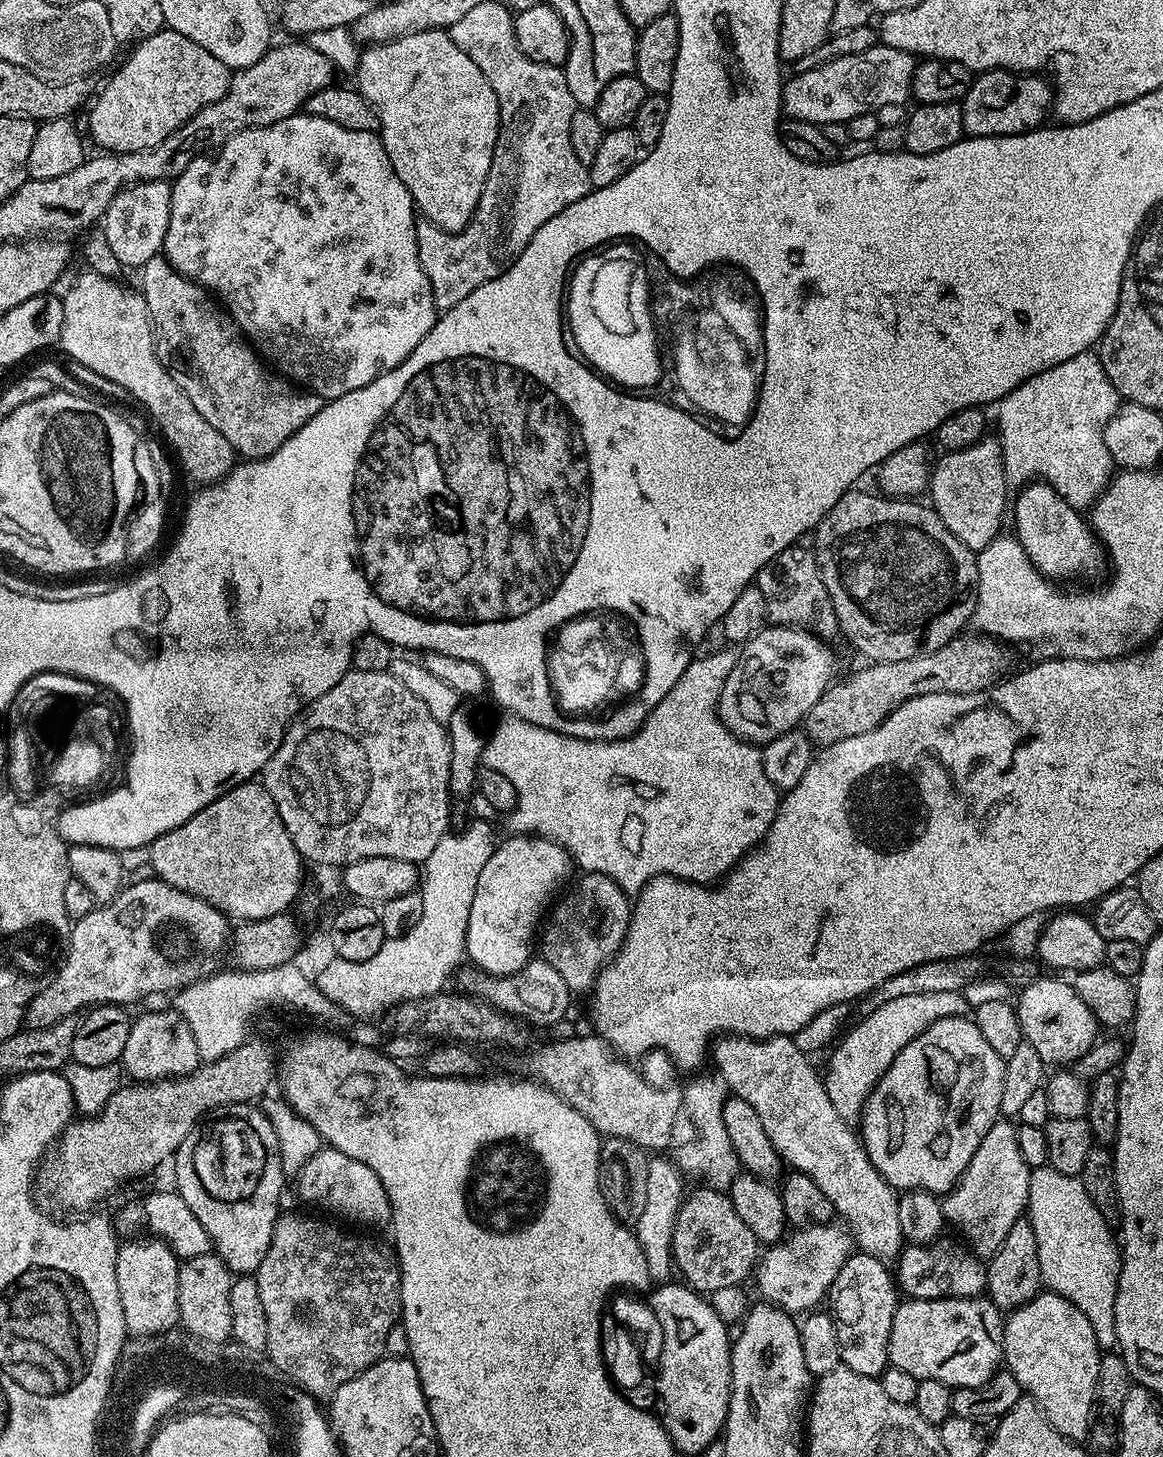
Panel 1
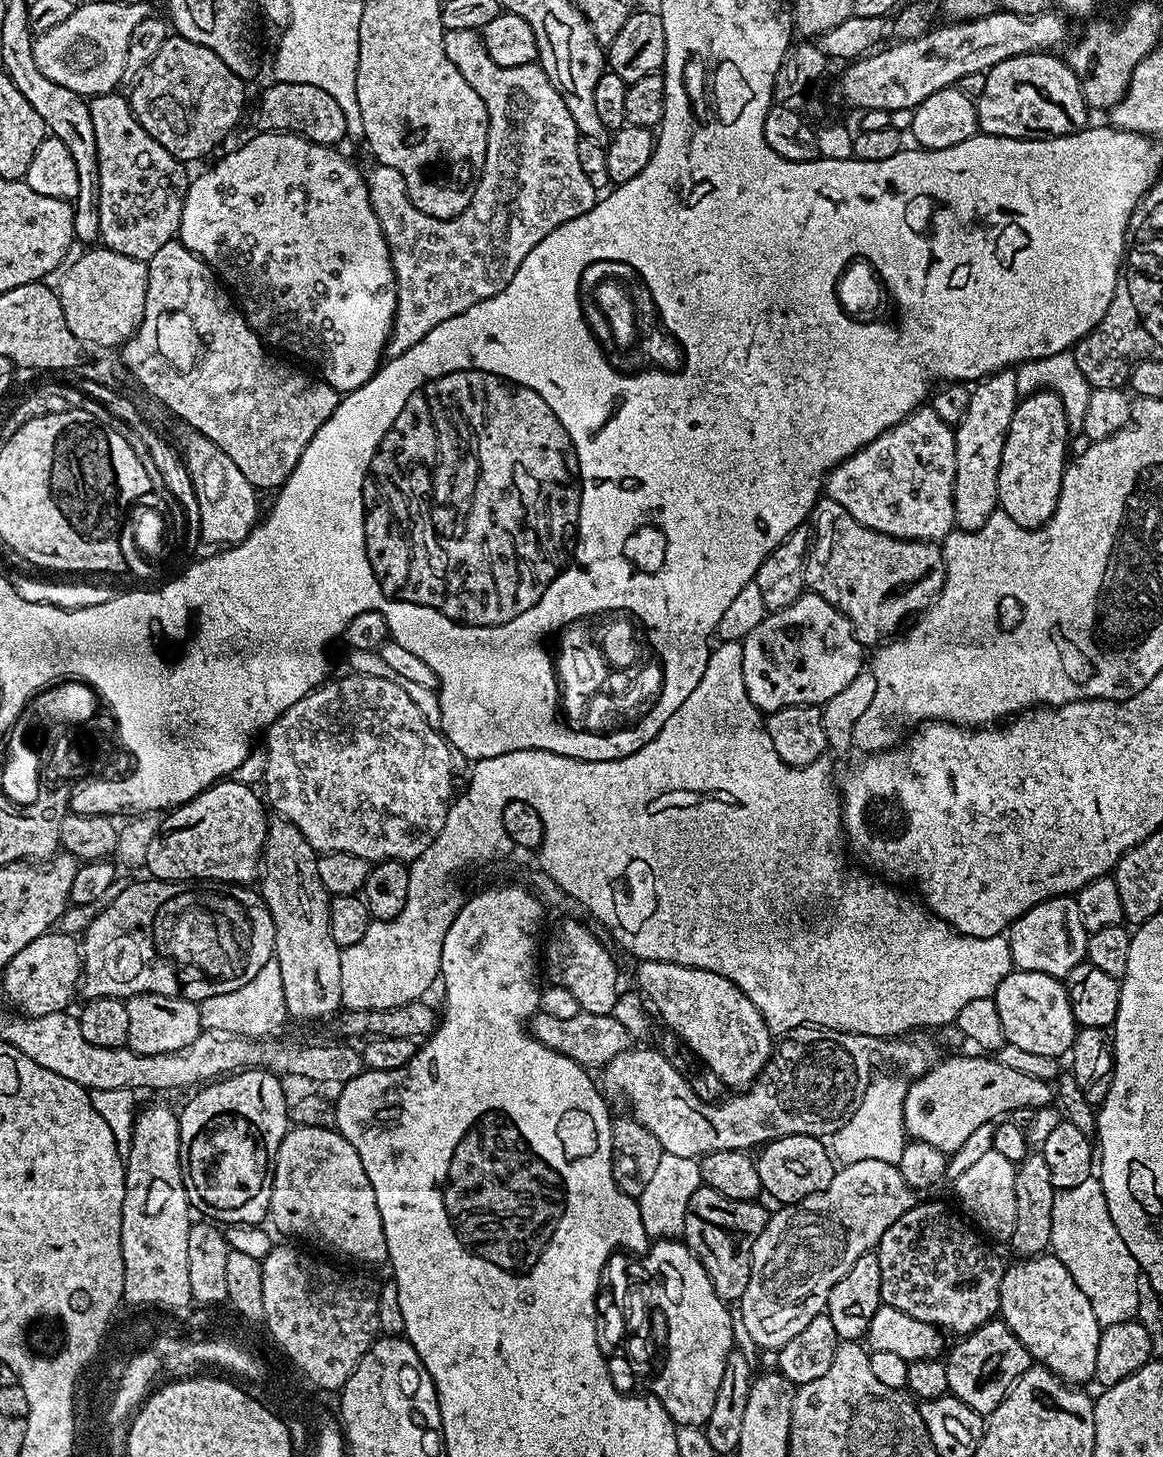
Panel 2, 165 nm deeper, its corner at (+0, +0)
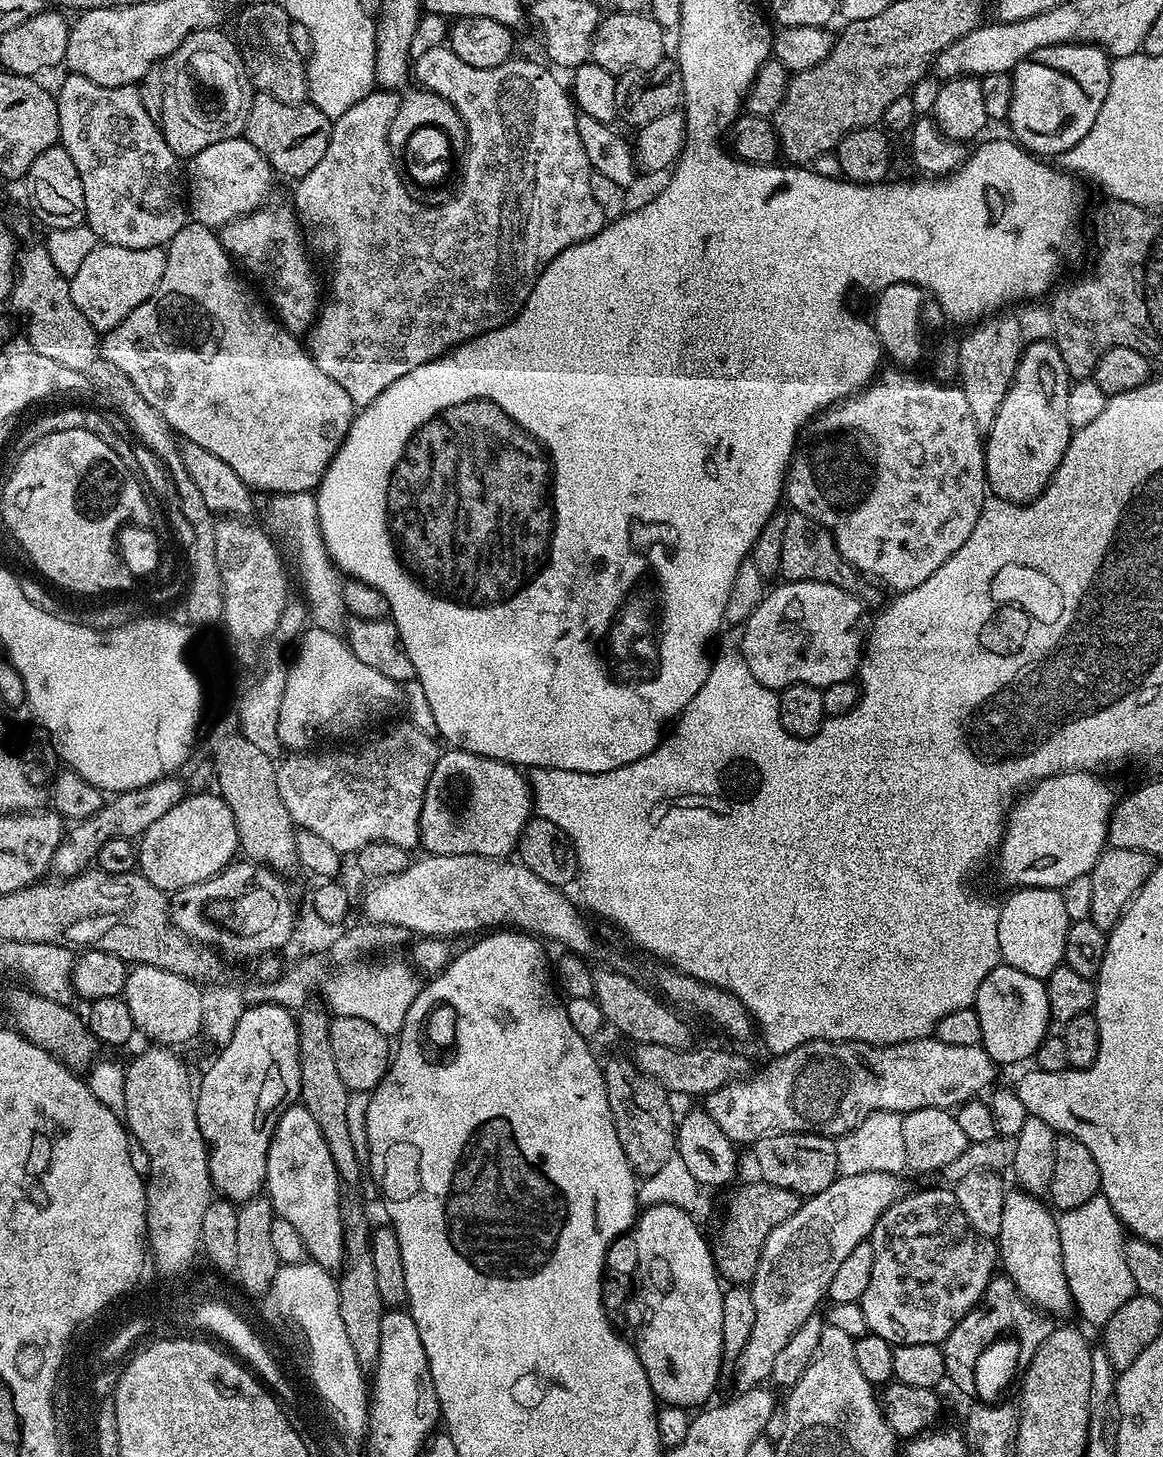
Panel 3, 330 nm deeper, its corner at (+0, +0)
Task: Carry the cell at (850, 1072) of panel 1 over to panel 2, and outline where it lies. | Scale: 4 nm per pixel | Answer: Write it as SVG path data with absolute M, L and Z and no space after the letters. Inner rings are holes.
M873 1075L872 1081L860 1095L854 1114L830 1138L830 1151L841 1165L854 1162L890 1162L899 1165L906 1143L904 1130L904 1099L909 1081L903 1075Z

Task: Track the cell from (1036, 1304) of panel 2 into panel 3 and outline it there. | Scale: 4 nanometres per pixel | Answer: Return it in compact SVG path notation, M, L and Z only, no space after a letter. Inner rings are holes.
M1023 1190L1005 1191L1002 1206L1002 1230L998 1237L998 1260L1003 1275L1009 1276L1014 1286L1035 1308L1053 1318L1073 1311L1072 1295L1062 1266L1062 1242L1058 1238L1057 1217L1043 1199Z

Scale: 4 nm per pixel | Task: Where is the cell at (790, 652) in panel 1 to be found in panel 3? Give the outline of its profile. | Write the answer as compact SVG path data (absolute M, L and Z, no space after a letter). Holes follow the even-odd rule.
M813 580L780 582L773 592L771 589L765 595L758 610L744 621L744 636L739 637L740 652L744 655L746 666L750 666L750 674L754 674L763 688L779 690L795 684L809 684L823 690L857 675L866 639L864 611L866 605L855 591L847 592L838 586Z

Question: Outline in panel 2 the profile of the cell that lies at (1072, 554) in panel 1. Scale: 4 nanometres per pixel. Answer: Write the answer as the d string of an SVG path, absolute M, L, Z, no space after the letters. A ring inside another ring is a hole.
M1041 390L1017 403L1014 418L1010 418L1006 446L1002 446L1002 466L998 470L998 508L1010 514L1018 526L1041 528L1056 513L1060 483L1069 459L1068 435L1068 419L1058 394Z

